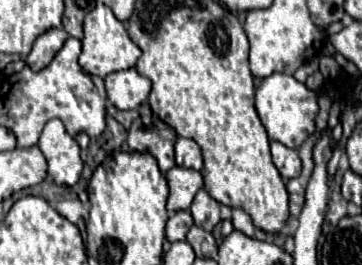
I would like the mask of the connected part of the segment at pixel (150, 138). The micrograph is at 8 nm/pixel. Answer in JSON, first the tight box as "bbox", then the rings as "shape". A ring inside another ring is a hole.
{"bbox":[128,116,176,174],"shape":[[[140,116],[132,122],[128,130],[128,146],[130,150],[148,152],[158,160],[160,172],[166,174],[174,166],[174,144],[176,130],[164,124],[156,116]]]}

